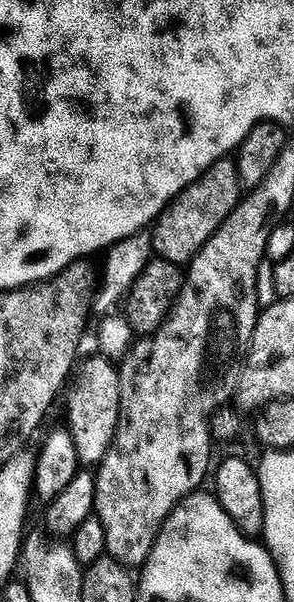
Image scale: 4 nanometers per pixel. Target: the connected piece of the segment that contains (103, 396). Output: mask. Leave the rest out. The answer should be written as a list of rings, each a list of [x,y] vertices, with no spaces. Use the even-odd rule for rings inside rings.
[[[103,356],[87,357],[81,366],[77,371],[78,383],[75,384],[74,391],[70,394],[70,403],[66,406],[65,425],[76,444],[79,463],[86,468],[97,468],[108,456],[116,436],[120,420],[122,376],[119,367]]]

